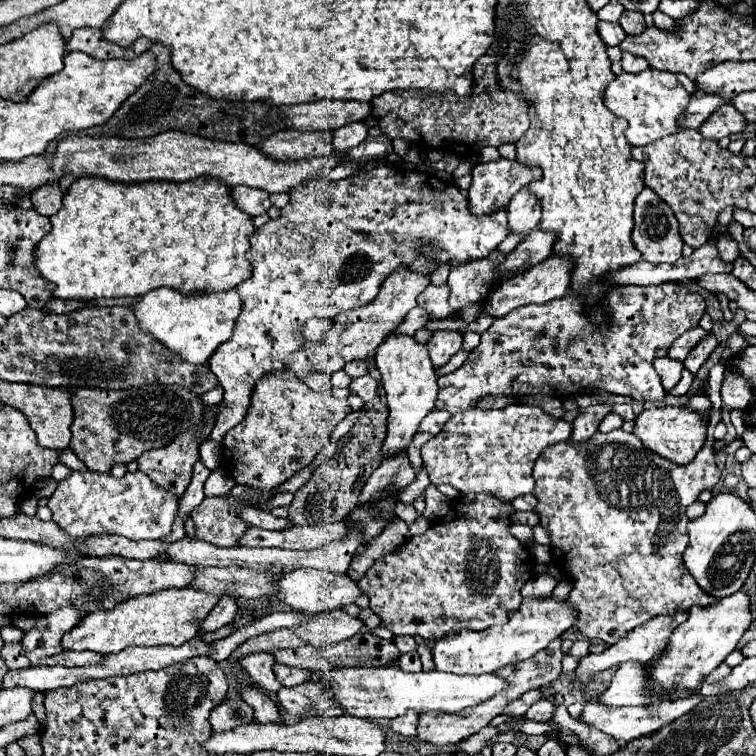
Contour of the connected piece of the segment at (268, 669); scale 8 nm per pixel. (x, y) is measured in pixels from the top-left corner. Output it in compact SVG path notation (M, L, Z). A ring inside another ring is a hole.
M268 653L248 655L242 661L242 667L248 671L248 675L254 679L254 683L258 683L268 693L276 693L282 687L282 683L274 677L272 665L274 665L274 657Z

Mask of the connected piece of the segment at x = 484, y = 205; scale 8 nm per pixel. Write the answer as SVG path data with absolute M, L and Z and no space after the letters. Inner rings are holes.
M502 157L492 163L478 163L472 171L472 185L468 189L468 209L472 215L480 215L480 217L502 211L506 209L506 203L534 179L540 179L538 167L522 167L520 163Z

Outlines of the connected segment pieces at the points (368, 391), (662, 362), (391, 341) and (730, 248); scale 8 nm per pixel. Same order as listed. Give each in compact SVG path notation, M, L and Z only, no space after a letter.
M362 375L358 379L352 379L348 389L350 389L352 395L358 395L366 403L366 401L370 401L376 395L376 387L378 387L378 379L376 377Z
M658 357L658 359L654 359L654 369L660 375L666 391L670 391L680 381L680 373L682 373L680 361L674 361L670 357Z
M388 335L382 345L374 353L376 369L380 371L380 381L386 389L388 397L388 433L382 445L382 457L396 457L408 451L408 445L412 443L418 425L422 419L434 409L438 385L436 385L436 371L430 363L426 345L418 345L414 337L400 337L400 335Z
M722 233L722 235L720 235L720 239L718 239L716 247L718 247L720 259L722 259L724 263L734 263L734 259L740 255L738 243L736 243L728 233Z

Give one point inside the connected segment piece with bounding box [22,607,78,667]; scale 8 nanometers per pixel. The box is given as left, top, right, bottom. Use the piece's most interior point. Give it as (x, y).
(44, 639)

